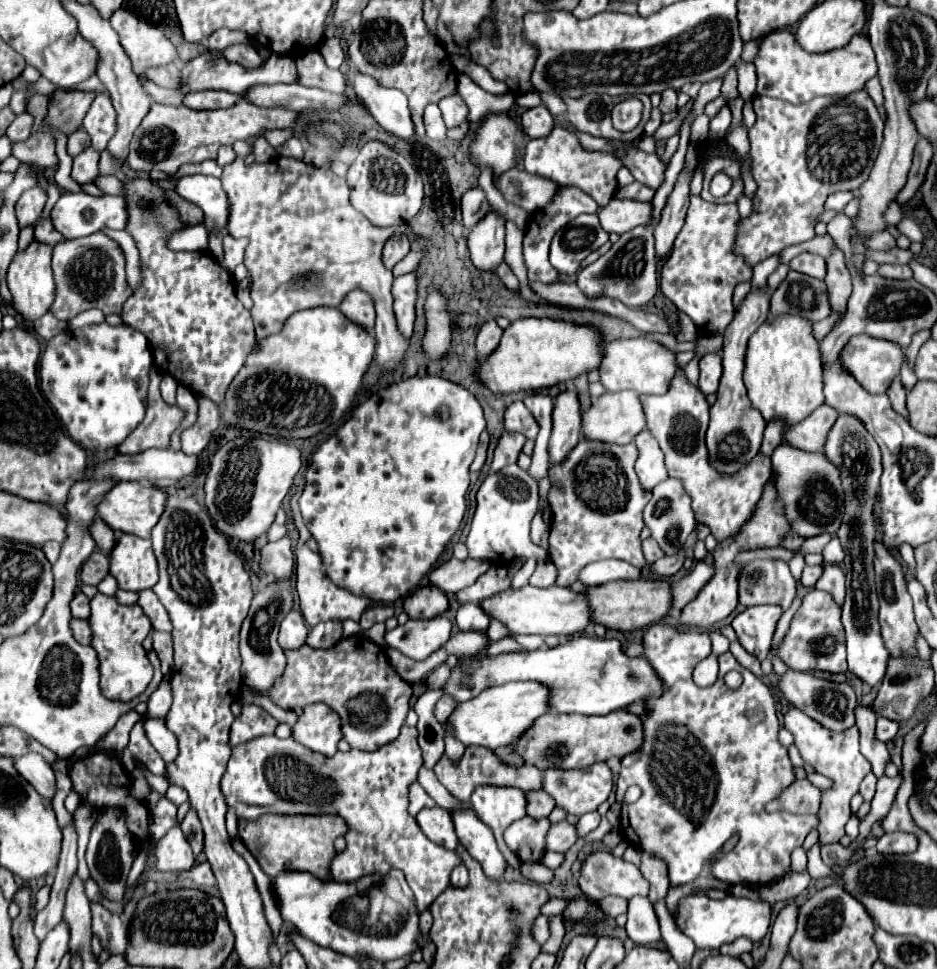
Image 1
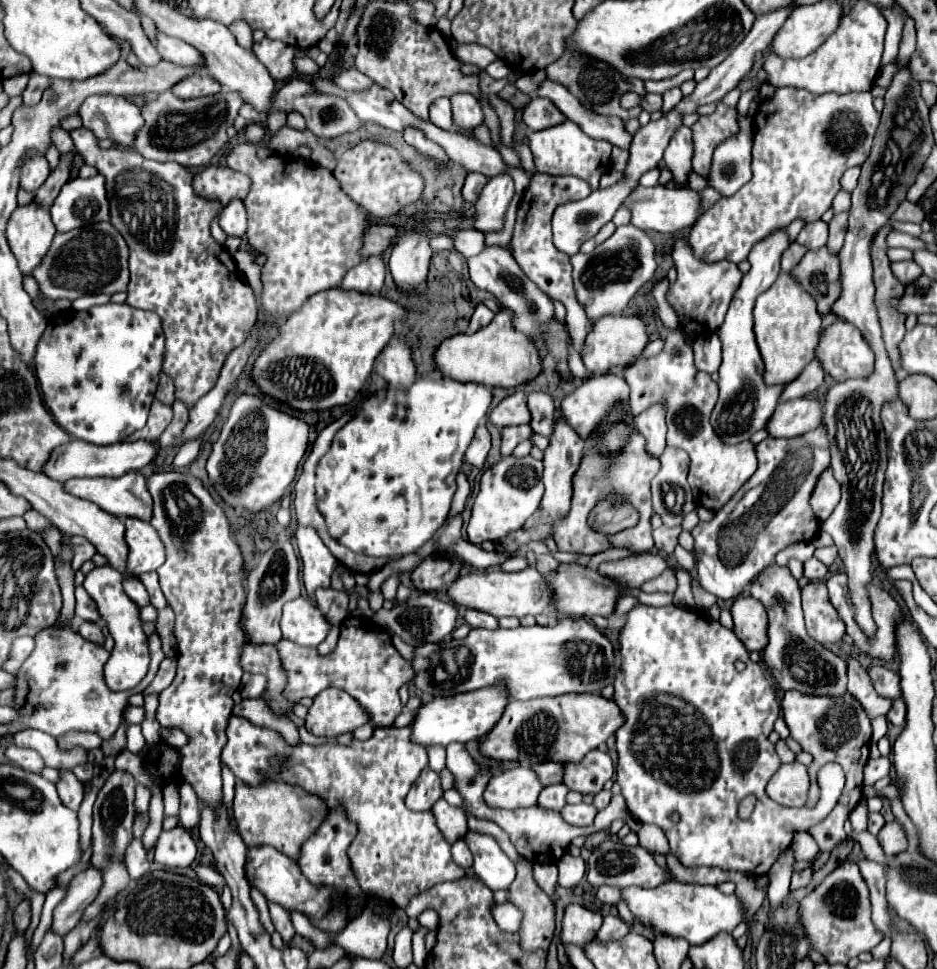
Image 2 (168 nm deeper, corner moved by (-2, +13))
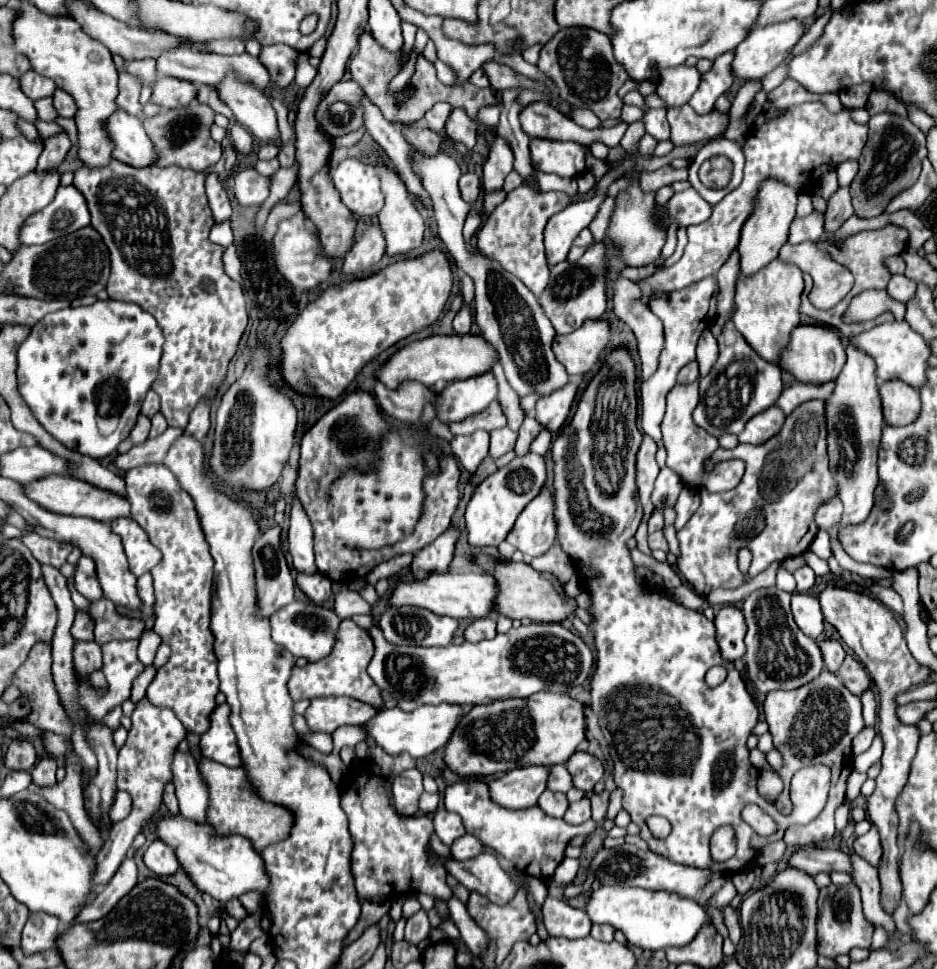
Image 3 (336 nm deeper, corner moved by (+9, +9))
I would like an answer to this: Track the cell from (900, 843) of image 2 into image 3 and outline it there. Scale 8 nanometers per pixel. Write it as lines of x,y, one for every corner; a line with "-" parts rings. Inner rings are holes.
872,825
872,829
870,829
866,835
858,837
858,839
854,841
854,851
856,851
860,857
864,857
870,865
878,867
878,863
880,863
880,859
882,859
882,845
880,845
878,829
876,829
874,825

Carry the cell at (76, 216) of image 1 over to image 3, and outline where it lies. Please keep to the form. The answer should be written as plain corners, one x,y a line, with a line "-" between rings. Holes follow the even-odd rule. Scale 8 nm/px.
60,185
54,201
22,227
22,245
42,245
86,225
90,225
90,211
84,195
74,185

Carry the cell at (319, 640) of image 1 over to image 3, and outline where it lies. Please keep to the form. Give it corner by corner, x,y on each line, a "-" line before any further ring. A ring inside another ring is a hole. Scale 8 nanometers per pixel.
314,573
314,575
298,575
296,577
298,587
304,591
304,595
316,603
322,605
326,601
330,601
332,597
332,581
326,579
326,575
322,573

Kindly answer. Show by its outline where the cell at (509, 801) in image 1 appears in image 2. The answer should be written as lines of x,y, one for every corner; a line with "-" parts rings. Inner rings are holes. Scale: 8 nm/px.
515,767
491,777
485,789
485,803
499,809
519,809
537,805
543,785
529,767

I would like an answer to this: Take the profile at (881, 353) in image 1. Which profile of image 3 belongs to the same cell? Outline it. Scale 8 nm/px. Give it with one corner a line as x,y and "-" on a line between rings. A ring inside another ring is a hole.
820,323
798,325
794,329
786,355
782,357
782,369
790,371
796,377
796,381
812,383
812,385
822,385
822,383
834,381
840,375
844,363
846,363
846,351
844,351
840,335
832,327
820,325

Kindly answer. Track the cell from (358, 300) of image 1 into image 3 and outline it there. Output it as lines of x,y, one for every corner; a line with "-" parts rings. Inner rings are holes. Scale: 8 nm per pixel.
368,227
362,237
356,239
356,243
352,245
350,253
344,257
344,265
342,265
342,273
348,277
356,277
366,273
372,265
376,265
382,255
386,251
386,243
384,243
384,235
380,227

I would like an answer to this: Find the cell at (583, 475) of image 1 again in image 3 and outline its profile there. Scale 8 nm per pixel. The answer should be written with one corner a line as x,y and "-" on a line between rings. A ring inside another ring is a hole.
644,435
642,445
636,453
636,487
638,497
644,509
642,521
648,521
648,517
654,511
654,505
650,503
650,491
654,487
654,479
658,477
658,463
656,463
656,443
648,435

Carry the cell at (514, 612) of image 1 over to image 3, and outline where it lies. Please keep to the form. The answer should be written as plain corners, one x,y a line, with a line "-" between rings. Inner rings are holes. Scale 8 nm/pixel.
434,573
426,577
424,581
412,581
412,583
400,583
396,591
392,593
390,603
392,605
416,605
430,609
438,615
448,615
454,619
468,617
488,617
496,611
496,599
498,599
500,587
498,581
488,573

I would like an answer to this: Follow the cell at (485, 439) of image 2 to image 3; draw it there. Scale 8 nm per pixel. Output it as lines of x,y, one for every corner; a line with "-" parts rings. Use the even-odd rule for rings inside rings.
476,431
472,435
454,435
450,441
450,453
462,463
466,471
474,473
488,455
488,433

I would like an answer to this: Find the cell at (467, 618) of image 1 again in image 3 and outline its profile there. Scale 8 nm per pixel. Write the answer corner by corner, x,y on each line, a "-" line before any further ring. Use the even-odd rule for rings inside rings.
484,617
484,619
474,619
466,631
464,631
464,639
476,643
482,639
494,639
496,637
496,621
494,617

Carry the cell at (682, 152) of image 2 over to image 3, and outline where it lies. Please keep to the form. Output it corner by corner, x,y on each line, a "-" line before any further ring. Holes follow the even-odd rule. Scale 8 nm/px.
664,109
646,111
642,121
646,123
646,133
650,133
656,141
668,141
670,139
670,125
666,121
666,111

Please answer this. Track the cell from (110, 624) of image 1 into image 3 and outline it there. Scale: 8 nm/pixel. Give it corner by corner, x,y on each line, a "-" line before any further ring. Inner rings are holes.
82,555
82,559
76,565
76,575
74,575
74,587
78,593
82,593
88,601
100,601
104,597
102,587
96,579
96,571
94,571
94,561
86,559

